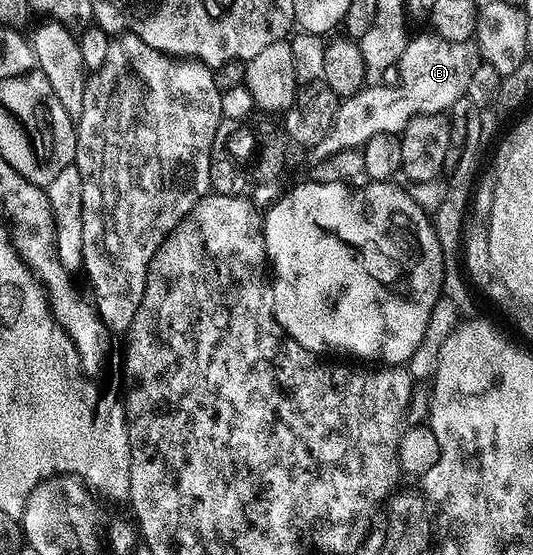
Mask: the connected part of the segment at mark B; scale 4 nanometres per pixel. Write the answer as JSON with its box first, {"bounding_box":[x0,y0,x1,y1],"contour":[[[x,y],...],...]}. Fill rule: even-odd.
{"bounding_box":[316,34,472,157],"contour":[[[433,34],[418,36],[414,41],[407,43],[402,51],[402,57],[398,59],[396,73],[398,72],[398,84],[390,85],[390,82],[363,86],[356,94],[345,97],[339,103],[336,110],[336,118],[328,130],[328,134],[318,143],[316,149],[319,157],[331,156],[336,152],[342,152],[345,148],[361,149],[376,134],[401,134],[408,126],[413,116],[432,114],[433,112],[445,113],[457,100],[466,95],[468,78],[472,71],[470,64],[469,43],[453,44],[444,38]]]}

